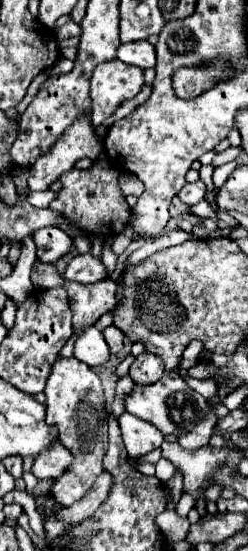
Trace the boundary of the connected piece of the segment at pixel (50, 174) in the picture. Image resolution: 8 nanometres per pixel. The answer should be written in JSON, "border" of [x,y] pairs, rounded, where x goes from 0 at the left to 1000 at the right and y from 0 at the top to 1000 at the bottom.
{"border":[[[323,212],[298,227],[226,256],[226,263],[161,285],[121,303],[113,336],[121,347],[185,347],[250,314],[282,310],[298,296],[331,285],[363,285],[371,292],[411,274],[411,256],[387,252],[371,238],[371,223],[355,212]]]}

